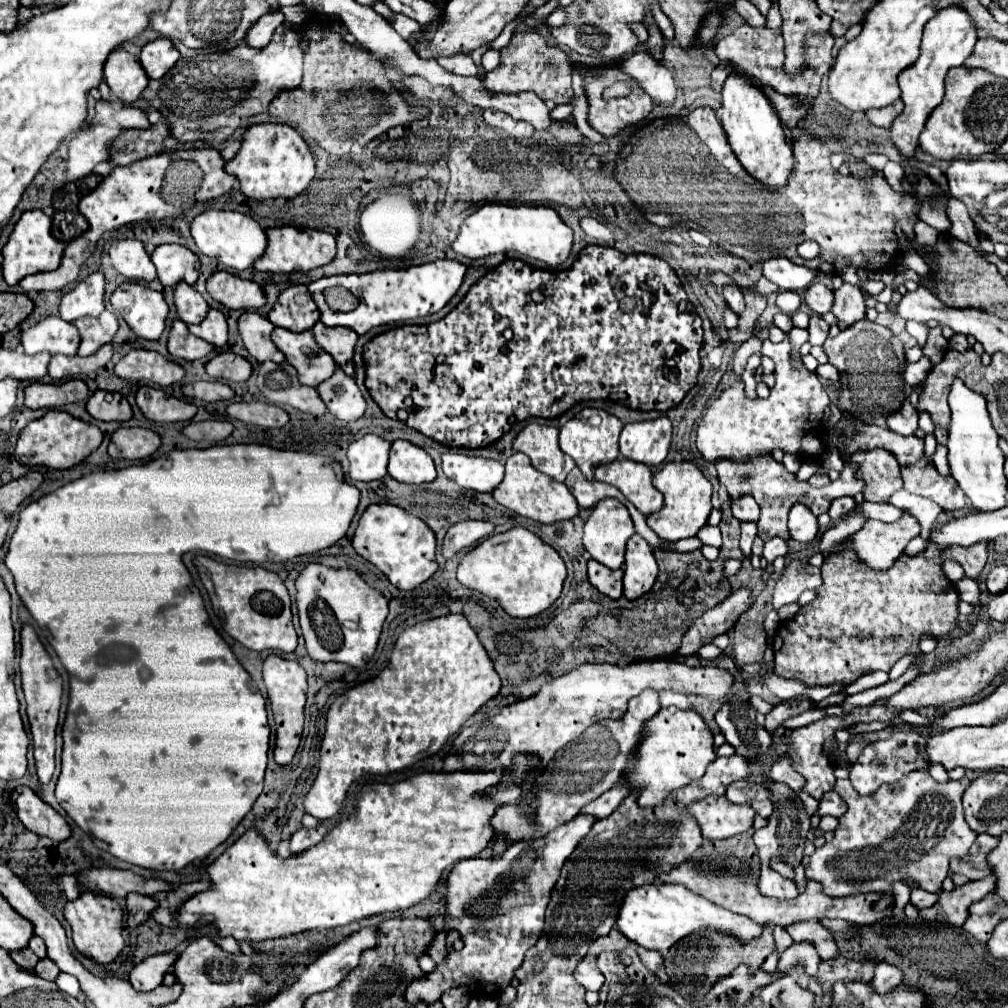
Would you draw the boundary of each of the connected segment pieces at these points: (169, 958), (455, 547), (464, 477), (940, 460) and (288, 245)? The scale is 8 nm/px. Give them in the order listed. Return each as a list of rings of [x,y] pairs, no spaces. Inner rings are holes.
[[[162,952],[144,958],[140,964],[134,966],[134,970],[130,970],[132,986],[140,992],[152,992],[154,988],[162,986],[164,974],[172,968],[176,958],[178,958],[176,952]]]
[[[466,520],[466,522],[458,522],[458,524],[450,526],[444,536],[442,556],[446,560],[452,558],[456,552],[488,538],[492,534],[492,530],[494,530],[494,524],[480,522],[480,520]]]
[[[442,454],[442,468],[458,486],[476,492],[492,492],[504,478],[500,462],[466,454]]]
[[[938,444],[932,460],[934,460],[934,466],[936,470],[942,474],[942,476],[950,476],[950,468],[948,468],[948,460],[946,460],[946,446],[944,444]]]
[[[280,226],[280,228],[266,228],[266,236],[268,248],[254,264],[254,268],[260,272],[308,272],[312,268],[332,262],[332,258],[336,256],[336,238],[322,230]]]

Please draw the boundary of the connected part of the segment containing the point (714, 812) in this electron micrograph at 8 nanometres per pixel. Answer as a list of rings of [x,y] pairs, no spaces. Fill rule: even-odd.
[[[716,794],[696,800],[688,810],[698,820],[702,836],[706,840],[722,840],[746,832],[752,828],[756,816],[756,810],[752,806],[732,804],[726,800],[726,796]]]

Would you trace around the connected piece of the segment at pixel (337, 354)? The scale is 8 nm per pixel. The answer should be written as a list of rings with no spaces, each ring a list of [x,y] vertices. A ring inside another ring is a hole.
[[[318,322],[314,328],[312,328],[312,334],[318,342],[318,346],[328,352],[334,362],[348,374],[348,376],[354,376],[354,362],[352,362],[352,356],[354,356],[354,346],[356,346],[356,340],[358,340],[358,334],[352,332],[350,328],[342,328],[342,326],[336,326],[336,328],[330,328],[330,326],[324,326],[322,322]]]

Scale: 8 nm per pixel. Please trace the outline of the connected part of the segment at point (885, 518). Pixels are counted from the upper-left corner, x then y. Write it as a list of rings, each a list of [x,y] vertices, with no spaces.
[[[866,502],[866,504],[858,506],[852,514],[858,514],[858,512],[866,514],[868,518],[880,520],[880,522],[896,522],[902,516],[902,510],[888,502]]]

